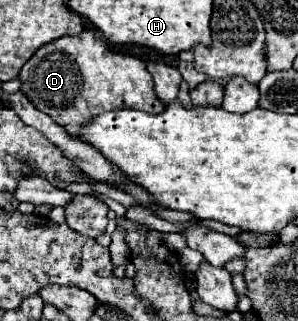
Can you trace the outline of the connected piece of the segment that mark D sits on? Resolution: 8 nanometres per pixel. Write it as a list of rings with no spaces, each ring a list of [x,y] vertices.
[[[83,31],[75,37],[59,37],[43,45],[21,67],[19,81],[21,93],[73,137],[85,121],[109,109],[137,109],[145,113],[165,111],[165,105],[155,95],[153,79],[145,63],[131,55],[111,53],[107,43],[95,31]]]

